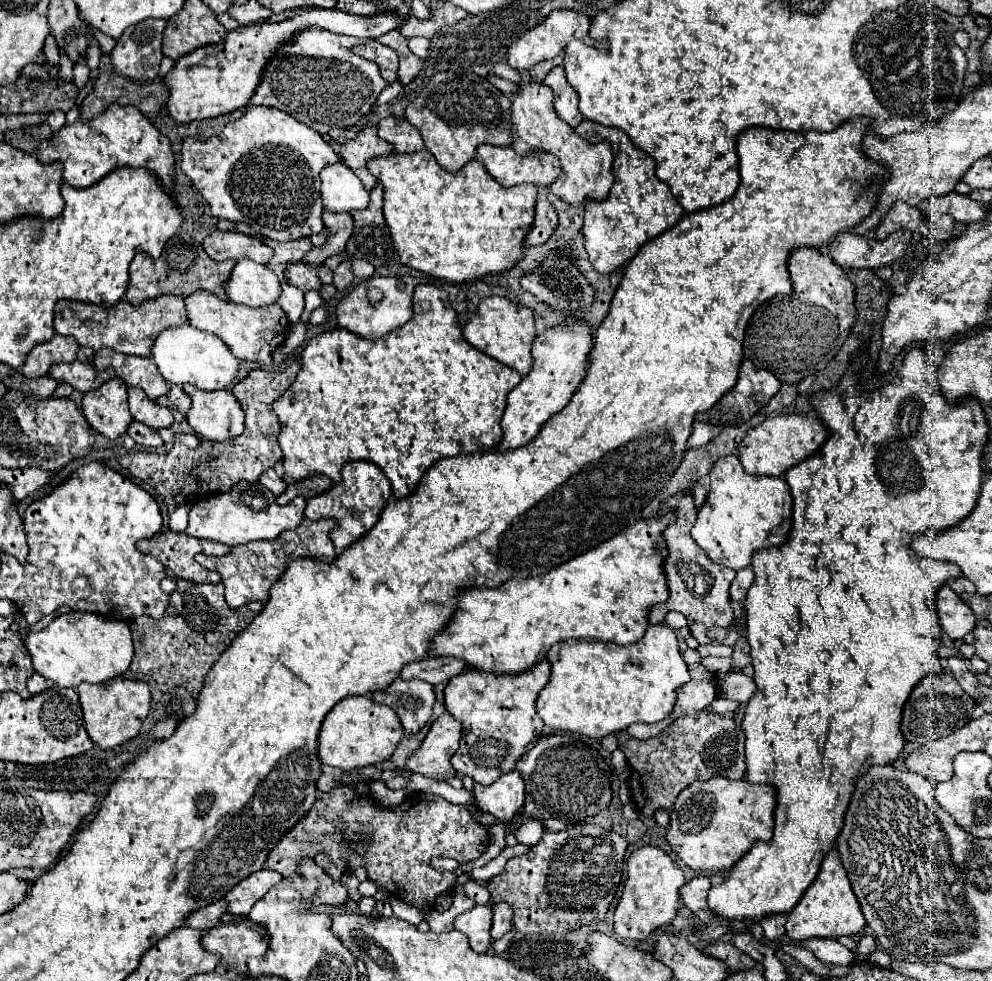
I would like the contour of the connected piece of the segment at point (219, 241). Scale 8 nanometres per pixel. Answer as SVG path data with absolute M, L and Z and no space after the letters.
M216 229L214 233L210 233L204 243L202 243L204 251L208 253L208 257L212 257L214 261L226 261L226 259L254 259L256 263L266 265L268 259L272 257L272 247L262 243L256 237L238 233L238 231L220 231Z

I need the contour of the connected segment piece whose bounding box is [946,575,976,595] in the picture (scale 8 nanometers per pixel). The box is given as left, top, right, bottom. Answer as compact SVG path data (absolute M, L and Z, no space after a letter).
M958 577L958 579L948 579L946 581L958 595L962 595L962 593L974 593L976 591L976 587L974 587L974 583L968 579L968 577Z

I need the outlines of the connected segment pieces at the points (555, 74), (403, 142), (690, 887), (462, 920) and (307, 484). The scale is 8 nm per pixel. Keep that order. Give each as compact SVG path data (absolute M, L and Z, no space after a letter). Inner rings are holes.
M552 67L550 73L546 75L544 83L550 85L552 91L554 91L554 107L556 107L558 117L564 119L566 123L570 123L572 127L576 127L584 117L578 111L578 93L566 81L564 69L562 67Z
M386 117L378 123L378 135L394 145L398 153L414 153L424 149L424 141L418 129L400 117Z
M710 875L710 877L694 877L692 881L688 881L680 893L682 893L682 899L686 903L686 907L702 921L702 923L708 923L714 915L706 903L706 897L708 897L708 891L710 887L718 885L722 881L720 875Z
M476 905L472 911L462 913L454 921L454 929L462 931L470 947L476 953L486 953L492 939L490 939L490 925L492 925L492 909L490 905Z
M314 475L314 477L308 477L308 479L302 479L302 481L298 481L298 483L288 485L286 491L284 491L280 497L276 497L276 501L278 501L280 505L286 505L286 503L290 503L294 497L298 497L298 495L310 499L310 497L314 497L314 495L326 491L332 483L334 483L334 481L330 481L330 479L324 477L324 475Z

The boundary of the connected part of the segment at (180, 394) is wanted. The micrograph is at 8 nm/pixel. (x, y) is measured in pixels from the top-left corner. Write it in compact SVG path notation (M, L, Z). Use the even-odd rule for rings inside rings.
M170 385L170 391L166 395L162 395L162 397L158 397L156 403L162 405L162 407L178 409L182 413L186 413L190 409L190 397L184 393L182 387L174 387L174 385Z

